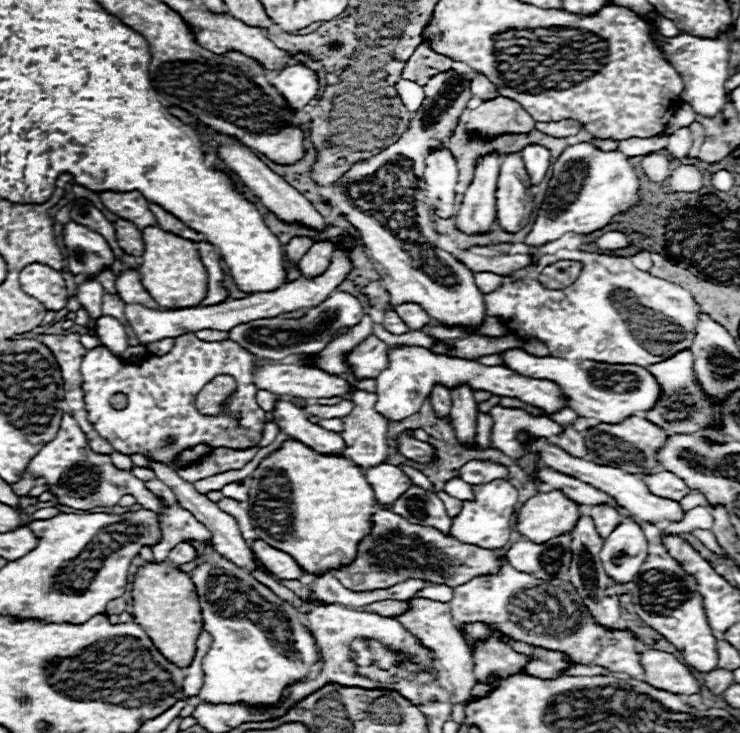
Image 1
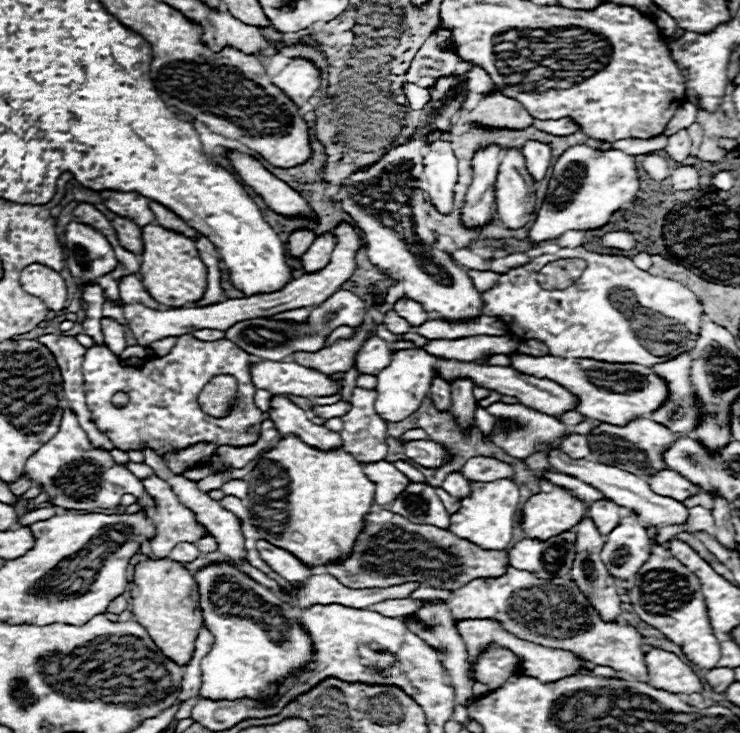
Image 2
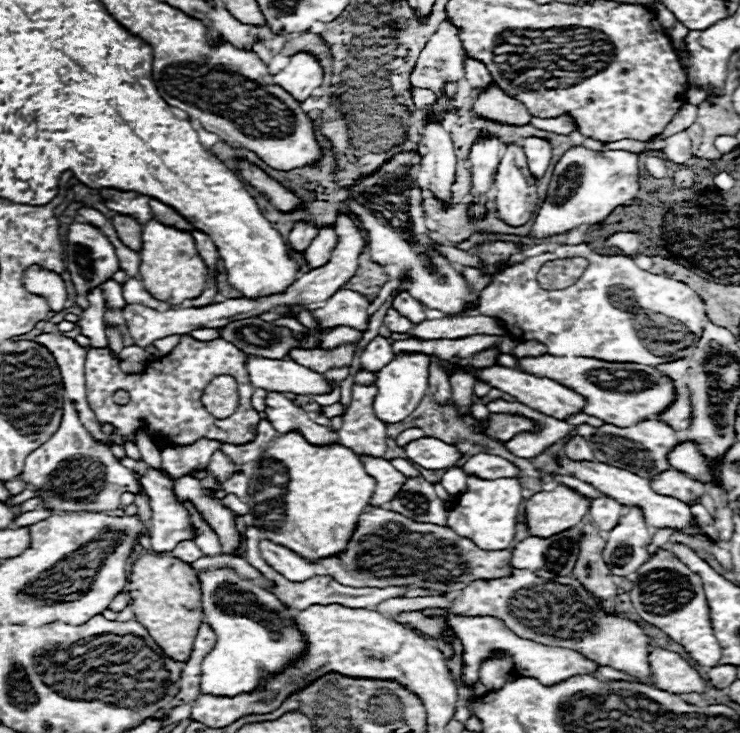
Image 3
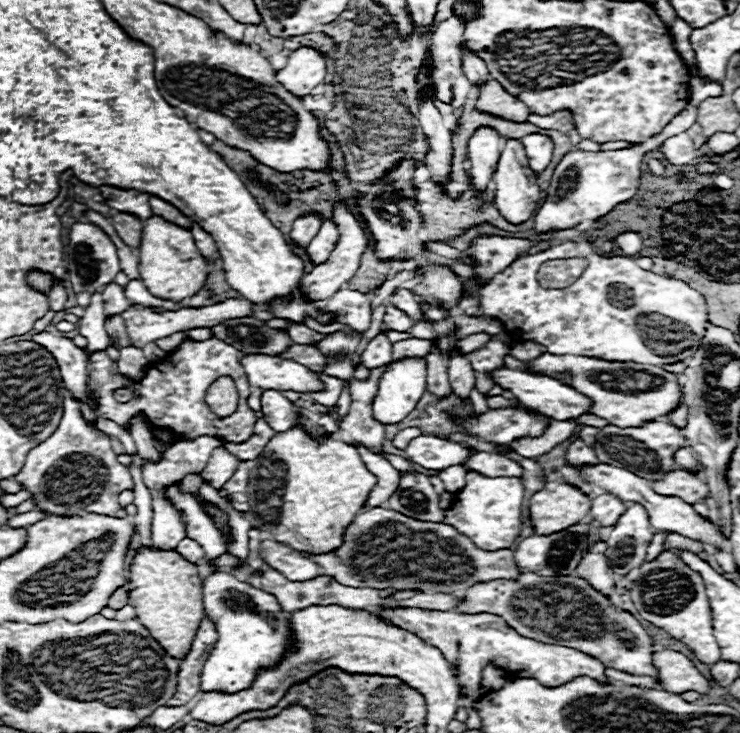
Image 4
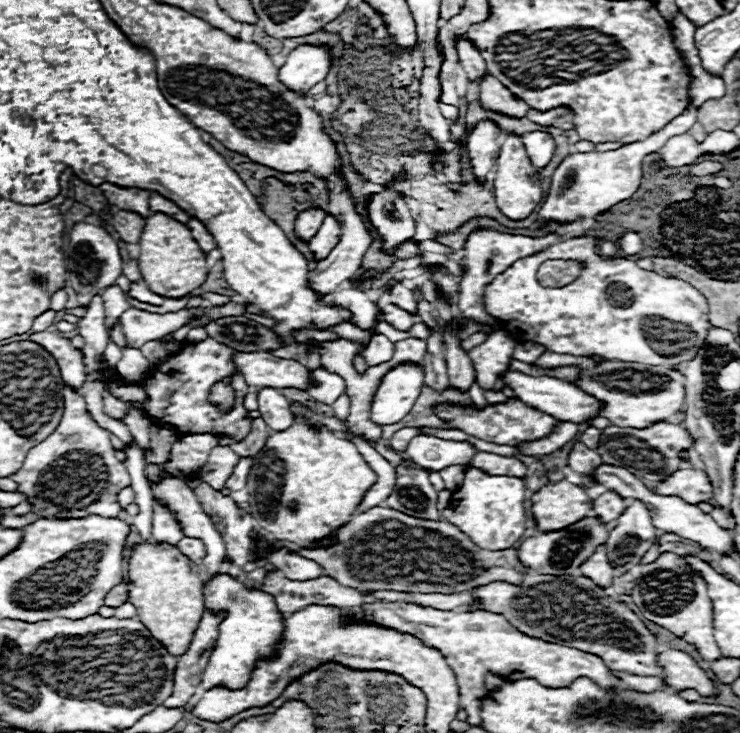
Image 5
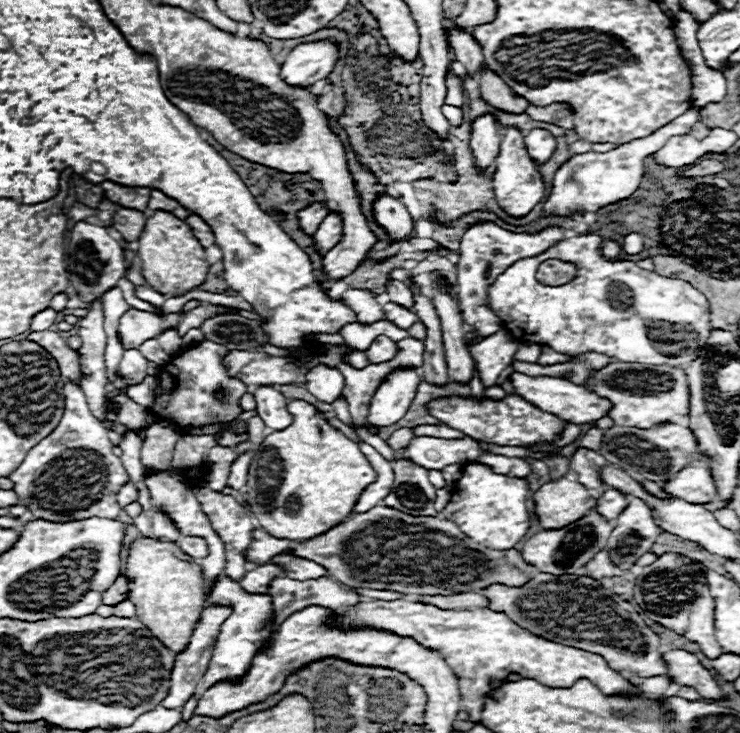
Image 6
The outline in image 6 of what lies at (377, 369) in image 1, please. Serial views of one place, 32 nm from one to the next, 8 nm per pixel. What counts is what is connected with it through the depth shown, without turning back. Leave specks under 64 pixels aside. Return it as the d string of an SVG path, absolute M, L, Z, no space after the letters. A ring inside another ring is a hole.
M378 336L378 338L370 344L370 348L366 350L366 356L368 356L368 362L370 362L370 364L380 364L380 362L392 360L396 352L398 352L396 342L392 342L388 336Z

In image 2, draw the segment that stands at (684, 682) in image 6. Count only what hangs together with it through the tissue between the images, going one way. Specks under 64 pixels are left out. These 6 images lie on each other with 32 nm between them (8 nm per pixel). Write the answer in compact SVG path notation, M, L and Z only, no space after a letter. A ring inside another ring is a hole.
M652 648L646 652L646 682L654 688L662 688L674 694L694 694L702 692L702 682L694 670L684 664L676 654Z

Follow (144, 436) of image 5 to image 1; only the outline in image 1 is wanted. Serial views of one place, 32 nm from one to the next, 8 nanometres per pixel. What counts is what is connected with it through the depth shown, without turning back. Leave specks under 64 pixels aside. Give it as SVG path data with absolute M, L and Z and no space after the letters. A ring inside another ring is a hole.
M150 460L149 463L152 470L154 470L154 474L156 474L156 478L162 480L164 484L168 484L168 486L172 488L176 500L178 500L188 512L192 512L194 518L196 518L198 522L202 522L202 524L212 532L212 536L214 536L214 540L212 540L212 542L214 542L214 548L216 548L222 556L228 556L228 560L232 560L232 562L238 564L240 568L246 568L246 570L260 570L260 568L254 564L252 550L246 546L246 540L240 536L238 526L236 526L236 520L234 520L230 514L222 512L222 510L216 506L216 502L212 502L212 500L208 500L206 496L198 494L198 492L194 490L194 486L192 486L190 482L184 482L172 468L166 468L166 466L162 466L162 463L152 460Z

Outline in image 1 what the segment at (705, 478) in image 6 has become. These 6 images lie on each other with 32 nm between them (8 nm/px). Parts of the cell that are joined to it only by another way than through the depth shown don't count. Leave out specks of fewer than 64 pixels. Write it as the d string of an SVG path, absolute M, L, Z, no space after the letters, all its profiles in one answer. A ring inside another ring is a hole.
M658 472L658 474L644 474L644 484L654 492L656 496L666 496L668 500L680 500L684 494L690 494L692 490L674 474L670 472Z

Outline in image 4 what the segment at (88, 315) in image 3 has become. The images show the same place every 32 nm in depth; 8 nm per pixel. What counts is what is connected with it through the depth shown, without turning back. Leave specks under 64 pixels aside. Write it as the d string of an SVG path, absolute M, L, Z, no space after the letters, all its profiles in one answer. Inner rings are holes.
M94 292L90 296L90 306L86 308L84 316L76 322L80 334L88 340L88 346L86 346L86 352L94 352L94 350L106 350L110 346L110 338L106 334L106 328L104 328L104 300L102 300L102 294L100 292Z

